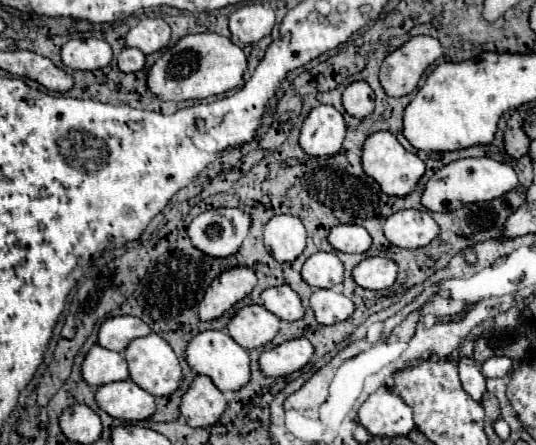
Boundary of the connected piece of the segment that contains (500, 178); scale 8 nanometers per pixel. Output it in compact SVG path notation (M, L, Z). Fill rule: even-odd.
M464 158L450 162L434 172L434 176L426 182L422 192L422 206L434 212L452 212L466 204L474 202L486 202L492 198L498 198L506 192L510 192L518 182L516 172L512 166L496 162L492 158Z

